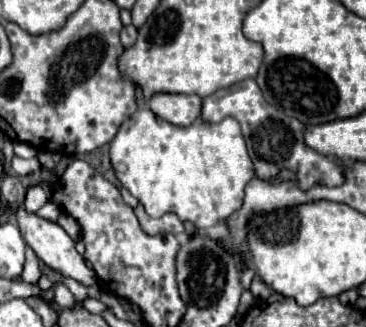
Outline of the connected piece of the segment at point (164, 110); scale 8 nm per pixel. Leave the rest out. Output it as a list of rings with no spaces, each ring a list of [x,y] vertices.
[[[159,92],[147,104],[155,116],[177,126],[189,126],[201,116],[201,98],[195,94]]]

